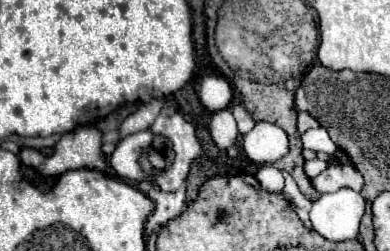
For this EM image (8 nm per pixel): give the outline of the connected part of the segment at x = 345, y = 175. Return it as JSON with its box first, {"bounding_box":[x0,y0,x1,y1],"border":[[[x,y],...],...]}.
{"bounding_box":[312,164,364,194],"border":[[[344,164],[344,166],[328,166],[322,174],[312,178],[312,184],[320,194],[336,192],[340,188],[352,188],[360,192],[364,178],[352,164]]]}

